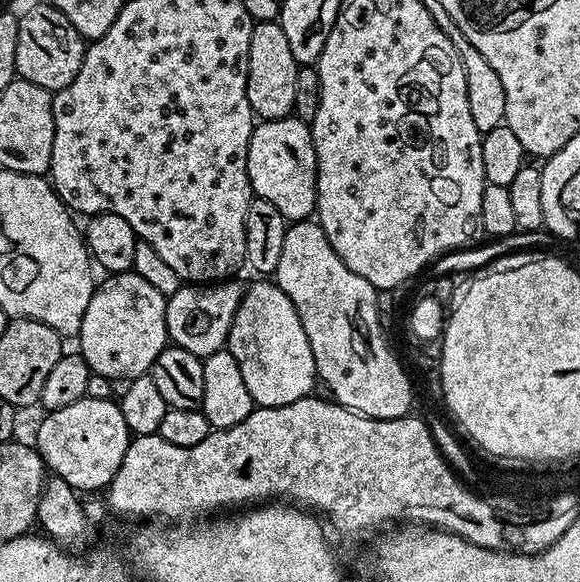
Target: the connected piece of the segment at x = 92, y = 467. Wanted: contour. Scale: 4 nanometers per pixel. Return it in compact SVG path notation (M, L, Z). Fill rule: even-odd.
M85 397L76 400L76 404L68 404L68 408L52 410L45 415L36 449L47 471L68 480L75 490L105 491L124 460L131 437L117 401Z

